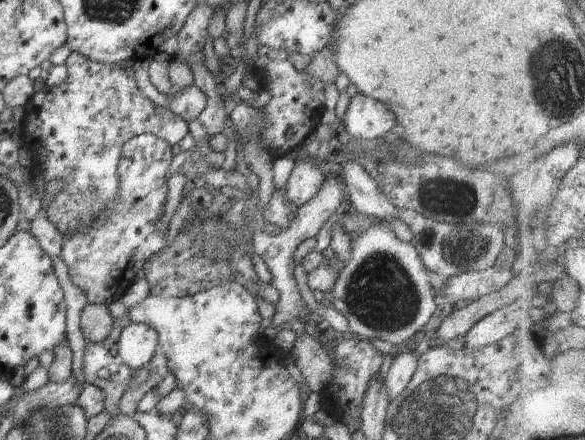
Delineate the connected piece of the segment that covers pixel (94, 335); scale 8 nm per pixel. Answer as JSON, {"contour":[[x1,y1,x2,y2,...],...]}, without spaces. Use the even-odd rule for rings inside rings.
{"contour":[[88,303,80,315,80,328,84,340,103,343,113,329,114,319,105,304]]}

